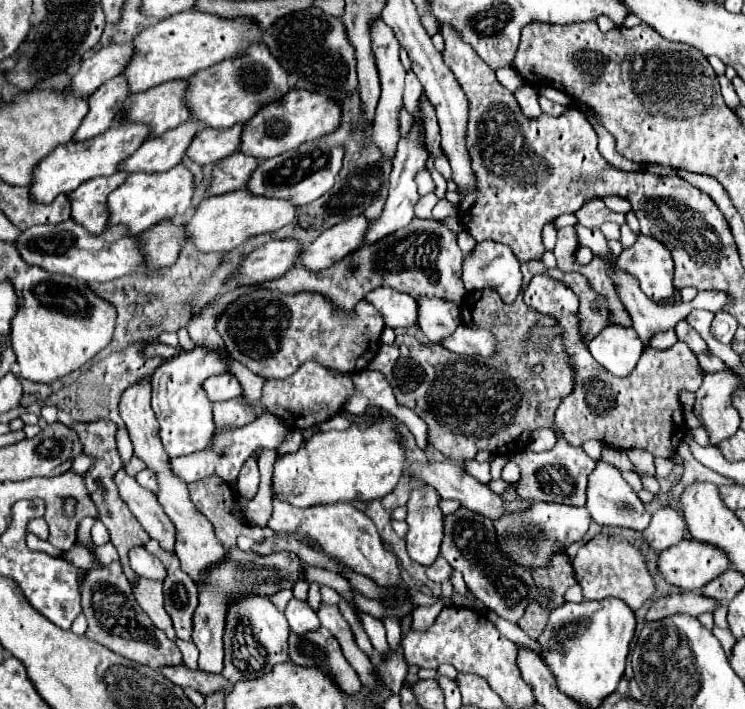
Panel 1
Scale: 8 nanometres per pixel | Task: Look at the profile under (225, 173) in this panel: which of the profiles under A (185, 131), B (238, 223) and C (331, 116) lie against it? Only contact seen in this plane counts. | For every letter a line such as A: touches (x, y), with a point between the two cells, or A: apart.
A: apart
B: touches (227, 191)
C: touches (250, 155)

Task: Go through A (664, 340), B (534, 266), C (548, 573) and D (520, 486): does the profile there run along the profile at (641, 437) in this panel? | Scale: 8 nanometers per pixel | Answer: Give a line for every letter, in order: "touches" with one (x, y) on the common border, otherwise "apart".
A: touches (663, 349)
B: touches (538, 273)
C: apart
D: touches (568, 441)

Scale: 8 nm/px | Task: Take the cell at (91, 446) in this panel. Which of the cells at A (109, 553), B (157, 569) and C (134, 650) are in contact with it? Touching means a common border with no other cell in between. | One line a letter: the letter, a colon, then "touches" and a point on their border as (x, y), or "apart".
A: touches (116, 549)
B: touches (130, 562)
C: touches (125, 575)

